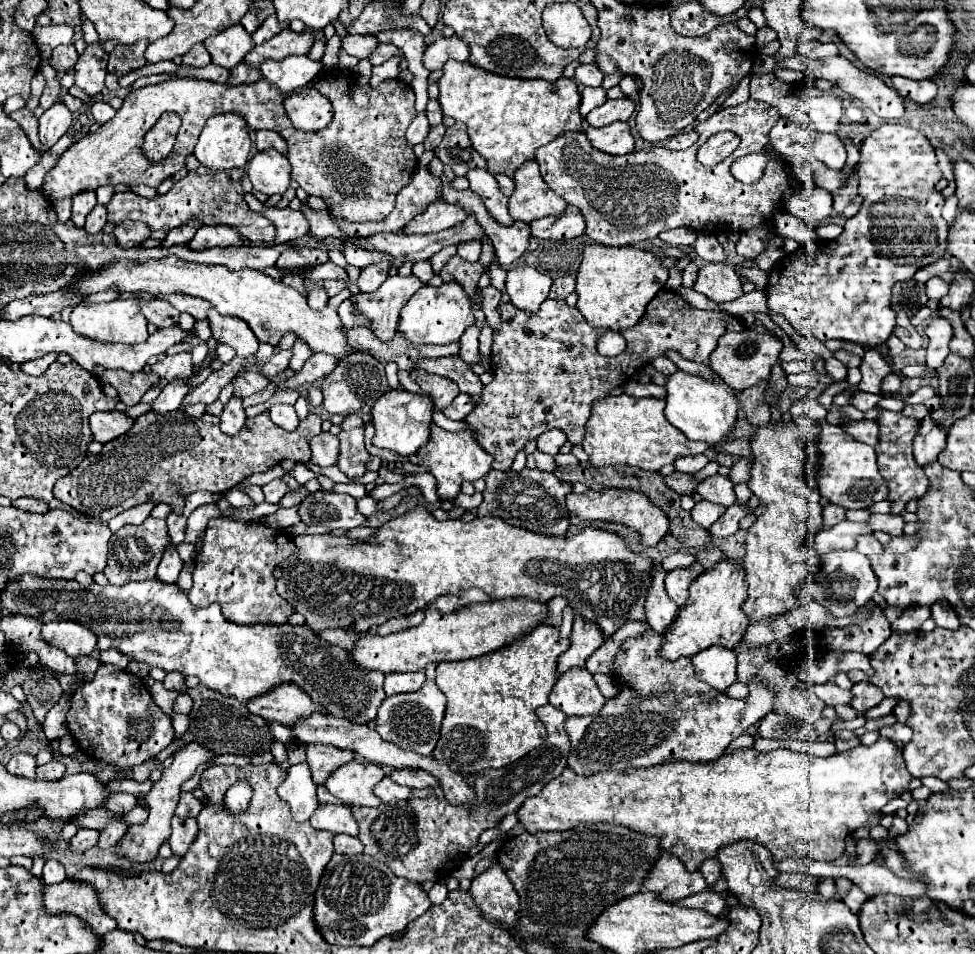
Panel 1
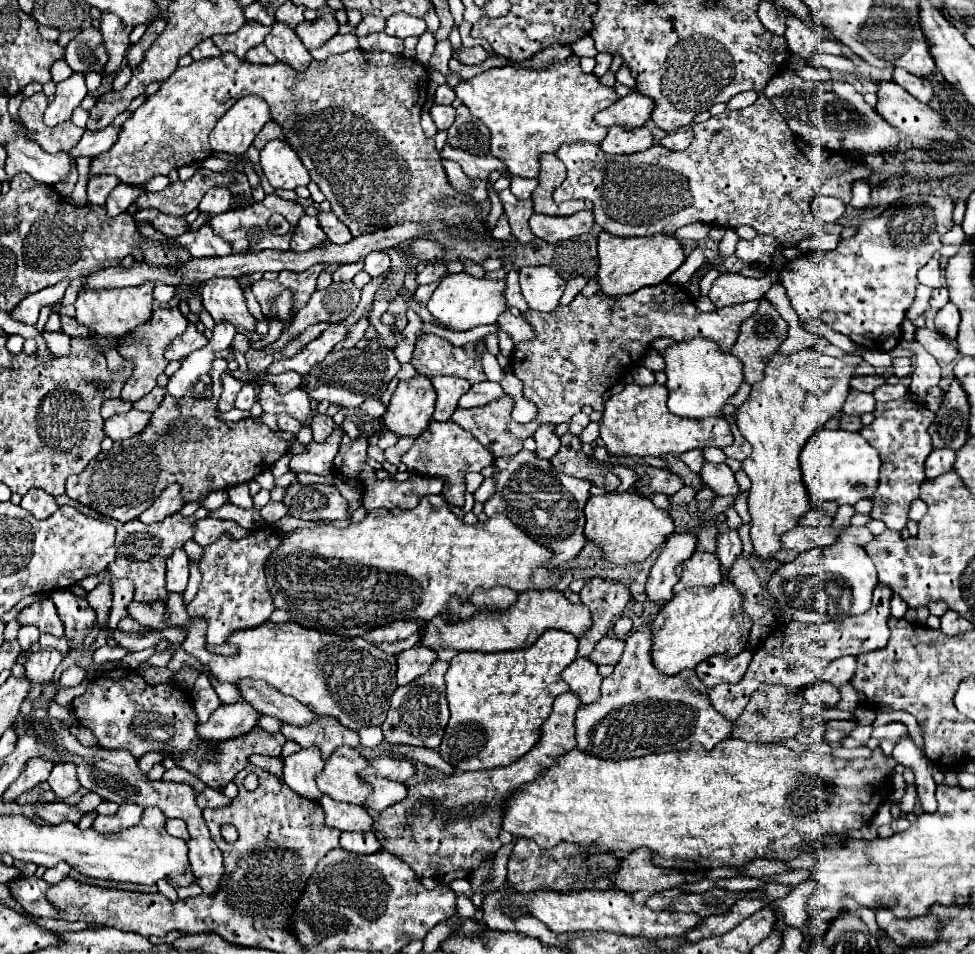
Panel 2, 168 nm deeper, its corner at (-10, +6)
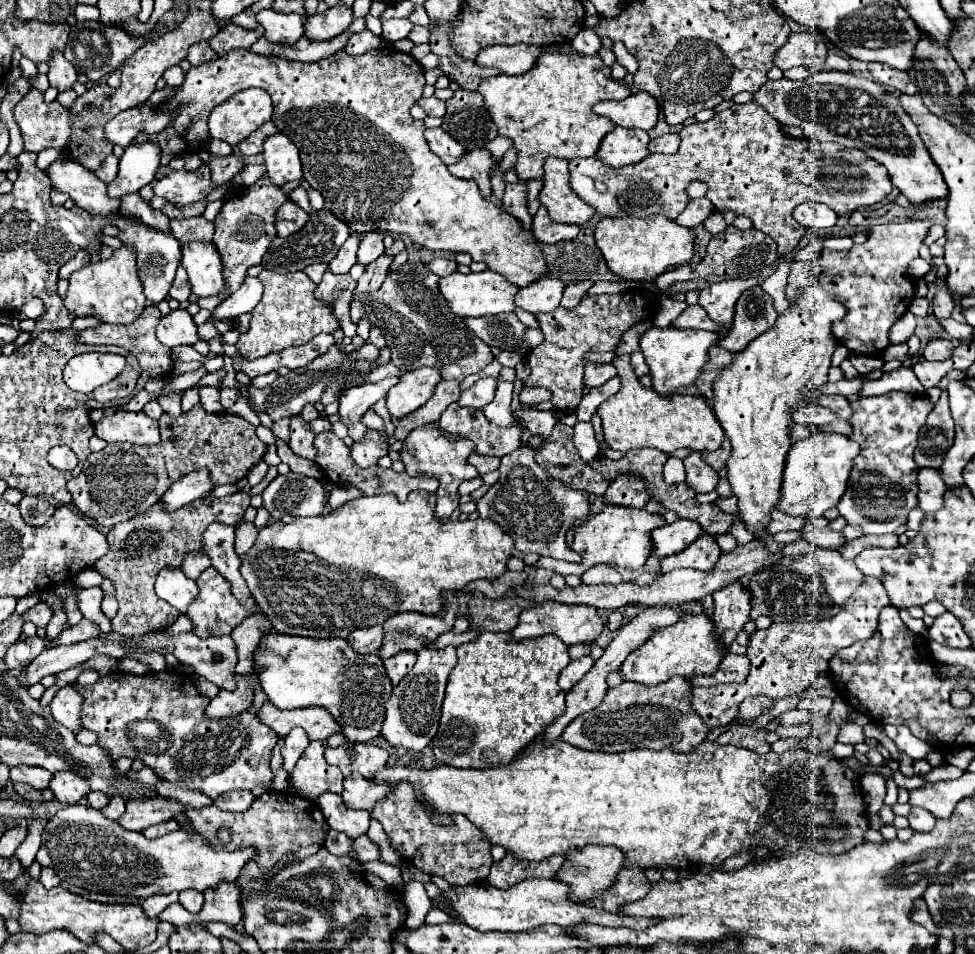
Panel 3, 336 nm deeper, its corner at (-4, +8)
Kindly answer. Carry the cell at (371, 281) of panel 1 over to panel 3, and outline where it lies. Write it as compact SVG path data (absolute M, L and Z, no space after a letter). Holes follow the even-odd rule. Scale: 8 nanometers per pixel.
M370 231L364 235L364 239L360 241L360 249L358 249L358 263L368 265L372 261L376 261L382 253L384 253L384 243L382 243L384 235L382 231Z

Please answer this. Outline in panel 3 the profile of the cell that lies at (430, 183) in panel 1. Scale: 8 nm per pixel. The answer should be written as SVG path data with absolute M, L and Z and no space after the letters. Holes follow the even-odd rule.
M468 149L462 157L462 161L454 163L454 175L456 177L472 177L476 179L482 197L492 195L490 185L490 171L496 165L496 159L490 157L492 153L488 149Z

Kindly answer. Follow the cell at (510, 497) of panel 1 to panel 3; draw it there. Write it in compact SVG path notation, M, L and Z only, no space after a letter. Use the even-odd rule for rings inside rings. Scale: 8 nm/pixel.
M526 445L500 459L500 479L476 503L480 519L490 519L502 527L522 553L538 553L540 557L554 557L568 563L580 563L580 555L566 545L566 531L570 525L588 515L590 503L584 491L572 491L560 481L550 479L544 467L534 459L534 451Z

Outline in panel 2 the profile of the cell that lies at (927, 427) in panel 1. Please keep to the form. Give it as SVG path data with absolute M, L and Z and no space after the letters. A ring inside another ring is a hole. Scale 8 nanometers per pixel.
M934 449L928 455L928 461L926 461L926 477L932 479L932 477L938 477L944 471L950 471L954 459L956 459L954 449Z

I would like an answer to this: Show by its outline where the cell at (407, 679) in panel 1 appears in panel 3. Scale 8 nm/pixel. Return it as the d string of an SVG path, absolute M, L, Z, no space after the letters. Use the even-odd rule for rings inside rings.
M402 651L394 657L390 657L388 661L384 661L384 667L386 667L386 675L390 677L392 685L398 685L400 679L412 669L412 665L416 663L416 653L412 651Z

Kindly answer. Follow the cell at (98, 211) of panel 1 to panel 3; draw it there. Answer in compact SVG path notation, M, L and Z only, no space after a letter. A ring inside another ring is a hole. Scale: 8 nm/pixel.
M132 143L124 149L124 155L120 159L118 175L108 185L110 195L122 197L126 193L140 191L144 185L148 185L156 169L160 167L160 145L158 143Z

